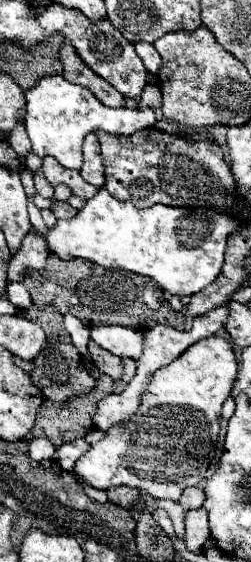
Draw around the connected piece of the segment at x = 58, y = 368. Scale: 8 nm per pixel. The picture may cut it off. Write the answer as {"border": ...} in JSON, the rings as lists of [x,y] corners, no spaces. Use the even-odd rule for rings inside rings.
{"border":[[[38,305],[28,307],[26,311],[18,311],[18,317],[24,317],[36,325],[40,325],[48,337],[48,345],[36,355],[36,359],[32,359],[34,369],[30,373],[32,383],[44,393],[44,397],[52,399],[52,401],[64,401],[68,397],[74,395],[82,395],[82,393],[90,393],[92,387],[96,385],[96,379],[84,369],[82,361],[80,361],[80,353],[74,347],[66,327],[64,327],[64,317],[60,311],[50,309],[50,305],[46,309],[40,309]]]}

